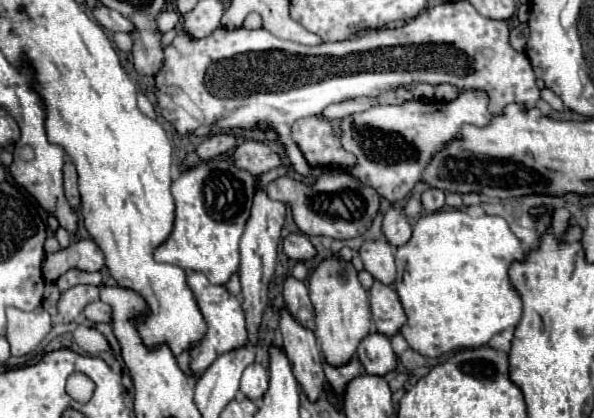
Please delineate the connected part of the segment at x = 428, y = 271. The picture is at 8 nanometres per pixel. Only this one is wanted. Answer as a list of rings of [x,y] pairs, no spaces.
[[[479,205],[475,206],[474,215],[473,206],[446,208],[422,215],[414,223],[412,239],[408,243],[408,263],[402,281],[396,283],[396,291],[408,317],[408,323],[400,329],[400,335],[424,357],[440,357],[460,347],[482,347],[490,341],[490,337],[508,327],[516,327],[520,321],[522,299],[510,283],[508,269],[514,261],[522,261],[526,251],[502,217],[486,214]]]

